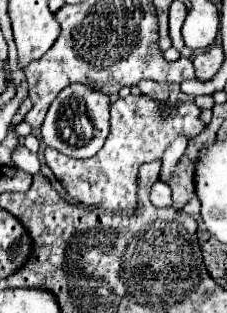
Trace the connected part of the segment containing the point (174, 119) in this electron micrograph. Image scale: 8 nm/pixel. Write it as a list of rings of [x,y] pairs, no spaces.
[[[128,95],[124,99],[114,101],[110,105],[112,129],[110,129],[110,135],[108,135],[106,143],[104,143],[104,147],[100,149],[98,155],[80,161],[80,159],[72,159],[72,157],[62,155],[56,149],[46,147],[46,165],[52,169],[52,173],[56,175],[60,185],[66,189],[66,193],[70,197],[74,197],[76,201],[84,203],[86,207],[100,207],[100,209],[106,209],[106,211],[132,213],[136,209],[136,173],[138,173],[138,167],[142,163],[148,163],[148,161],[154,161],[154,159],[162,159],[164,149],[172,143],[172,139],[178,133],[184,133],[188,139],[192,139],[204,129],[204,123],[198,119],[200,109],[194,103],[190,103],[190,101],[176,103],[176,109],[172,111],[172,107],[170,107],[170,113],[162,113],[160,105],[162,105],[162,101],[146,97],[146,95],[138,95],[138,97],[136,95]]]

